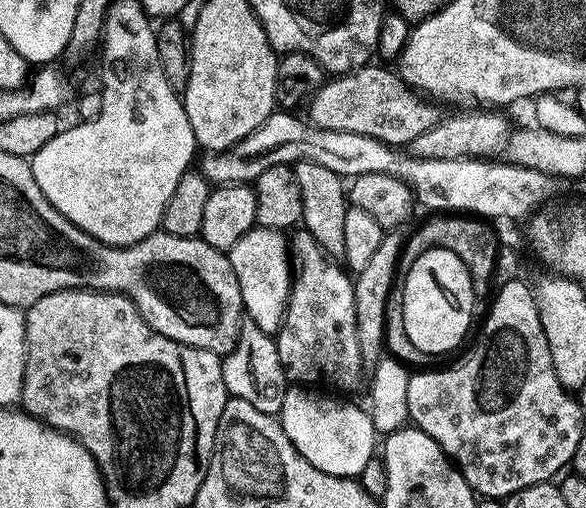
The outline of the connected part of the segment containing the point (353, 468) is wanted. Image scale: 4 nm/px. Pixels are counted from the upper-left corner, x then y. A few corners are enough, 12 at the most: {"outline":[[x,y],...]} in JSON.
{"outline":[[288,386],[279,414],[314,468],[358,478],[377,449],[370,414]]}

